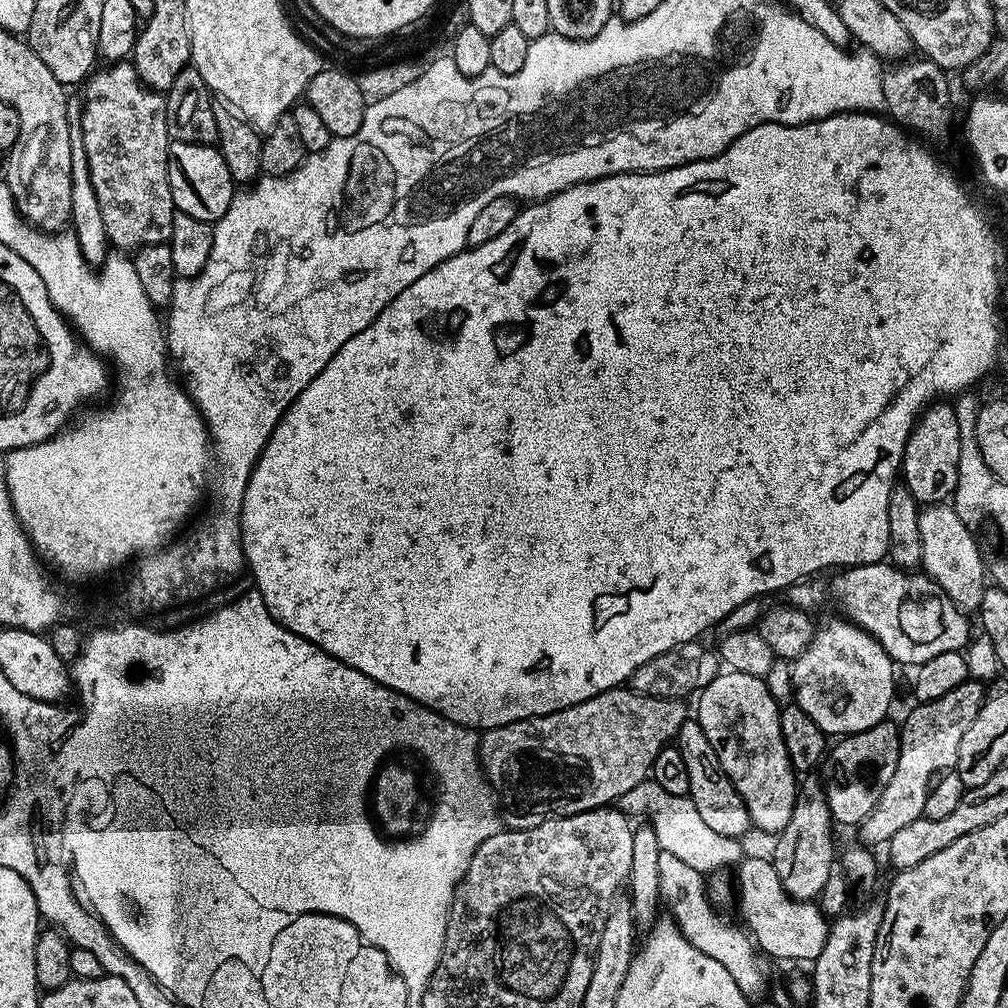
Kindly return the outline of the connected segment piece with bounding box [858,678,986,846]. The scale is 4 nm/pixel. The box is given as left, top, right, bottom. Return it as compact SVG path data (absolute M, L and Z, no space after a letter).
M969 678L963 680L958 686L954 686L954 690L950 690L950 694L942 694L942 698L925 700L915 705L917 708L905 718L904 724L902 723L900 728L900 753L898 754L898 766L894 766L894 775L891 776L886 790L882 790L882 798L878 802L878 806L874 806L874 810L870 810L870 814L858 826L859 843L865 846L887 845L888 840L894 838L894 834L898 834L898 830L902 830L902 826L907 826L919 816L924 815L928 789L932 787L938 774L955 769L962 734L970 726L970 722L974 722L974 714L978 714L978 710L982 706L985 691L985 685L981 681Z

